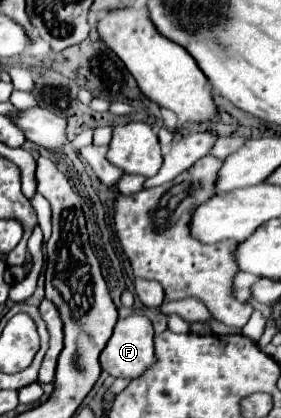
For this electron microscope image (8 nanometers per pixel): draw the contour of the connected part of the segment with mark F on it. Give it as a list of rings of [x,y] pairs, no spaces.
[[[133,314],[133,316],[117,320],[113,336],[107,342],[107,346],[103,348],[99,362],[101,362],[101,368],[115,378],[119,378],[119,376],[127,376],[127,378],[141,376],[155,362],[153,326],[151,326],[149,318],[141,316],[141,314]]]

